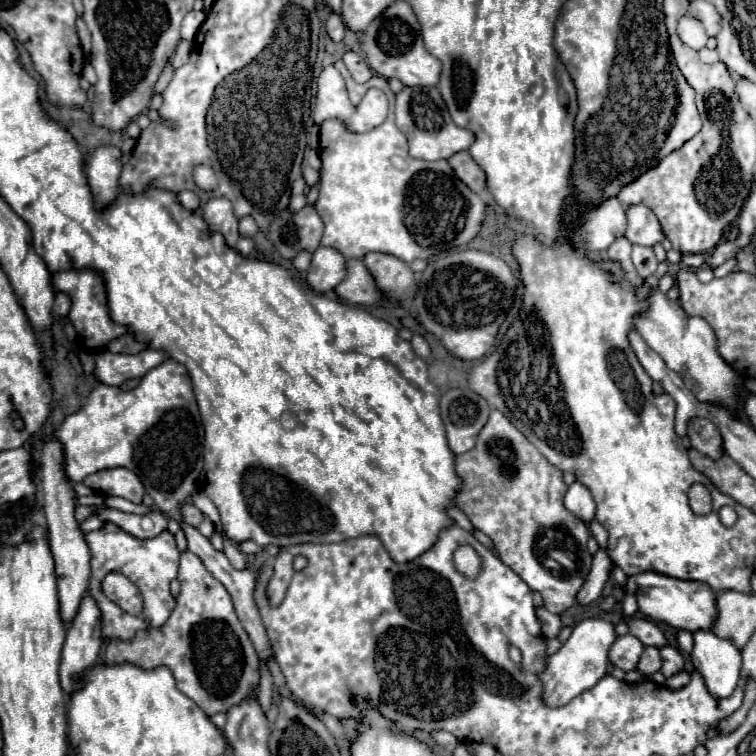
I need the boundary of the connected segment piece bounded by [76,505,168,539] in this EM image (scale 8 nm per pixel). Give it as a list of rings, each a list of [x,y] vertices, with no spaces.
[[[78,505],[76,507],[76,519],[80,523],[86,521],[90,515],[98,515],[102,521],[112,521],[114,525],[122,527],[124,531],[128,531],[130,535],[134,535],[138,539],[152,539],[152,537],[160,535],[168,523],[164,513],[160,513],[160,511],[148,511],[146,515],[134,515],[134,513],[122,513],[122,511],[110,509],[106,505],[100,505],[100,507]]]

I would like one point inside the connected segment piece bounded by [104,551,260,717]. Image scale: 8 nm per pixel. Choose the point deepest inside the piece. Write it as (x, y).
(213, 660)

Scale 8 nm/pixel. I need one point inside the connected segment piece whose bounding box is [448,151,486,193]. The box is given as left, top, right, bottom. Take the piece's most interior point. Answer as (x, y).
(467, 170)

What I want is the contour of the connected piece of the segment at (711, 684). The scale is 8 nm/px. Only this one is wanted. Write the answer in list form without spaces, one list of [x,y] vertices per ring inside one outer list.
[[[700,629],[694,633],[694,649],[690,657],[696,671],[700,671],[700,675],[704,677],[712,695],[728,697],[736,689],[742,657],[730,641]]]

